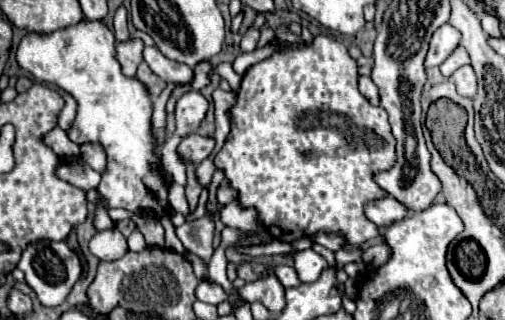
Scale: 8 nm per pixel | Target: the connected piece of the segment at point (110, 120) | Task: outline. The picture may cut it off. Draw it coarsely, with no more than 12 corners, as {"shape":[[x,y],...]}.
{"shape":[[81,19],[27,33],[17,63],[79,103],[75,143],[99,141],[107,207],[169,213],[151,97],[115,37]]}

